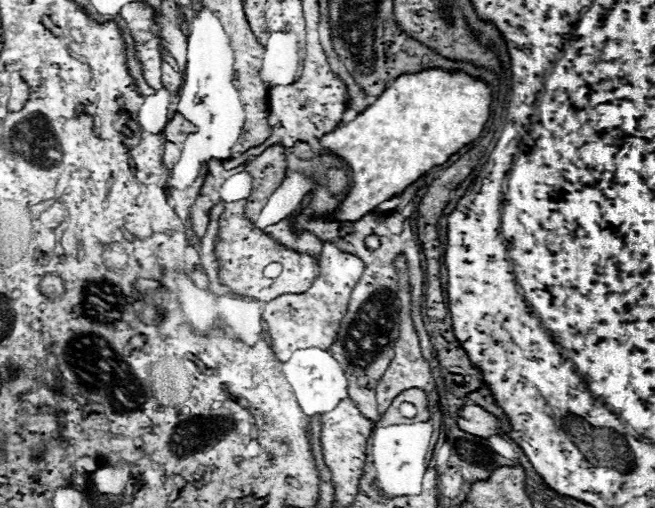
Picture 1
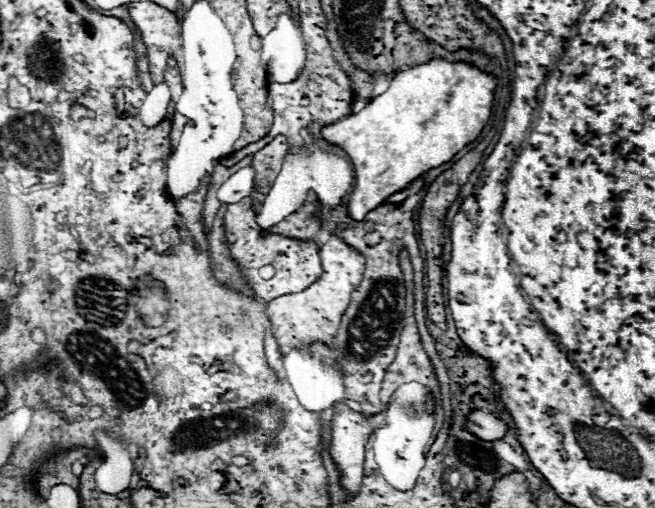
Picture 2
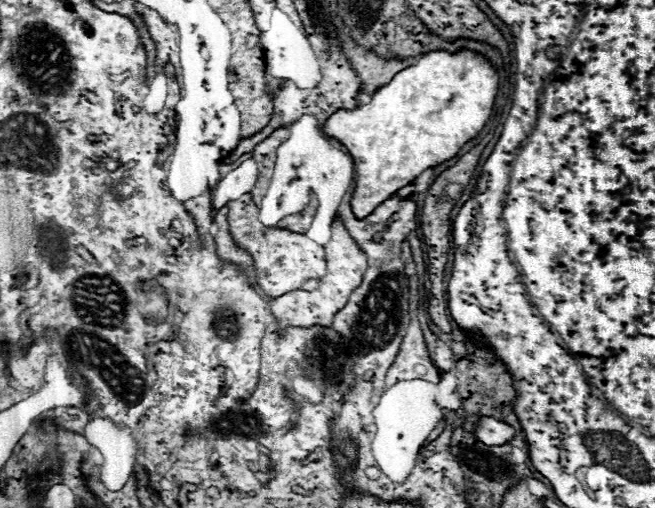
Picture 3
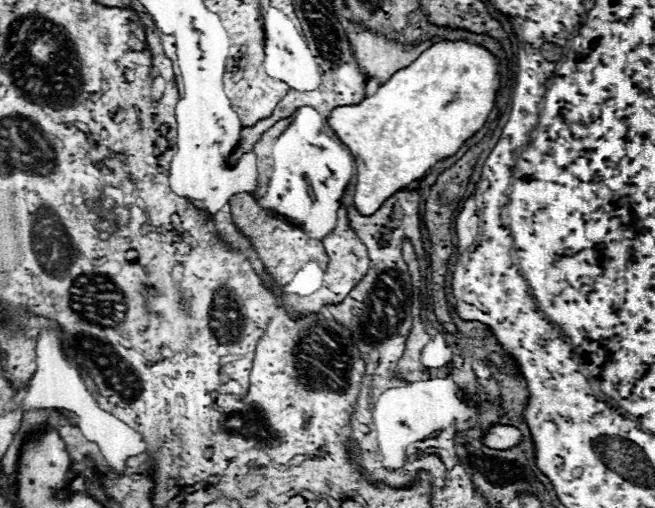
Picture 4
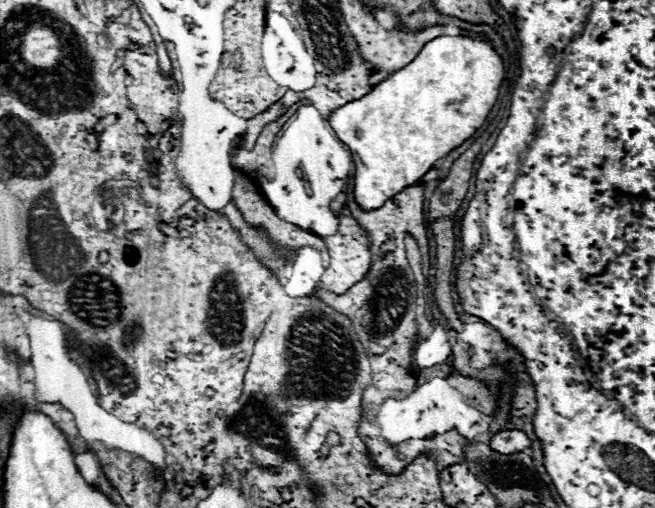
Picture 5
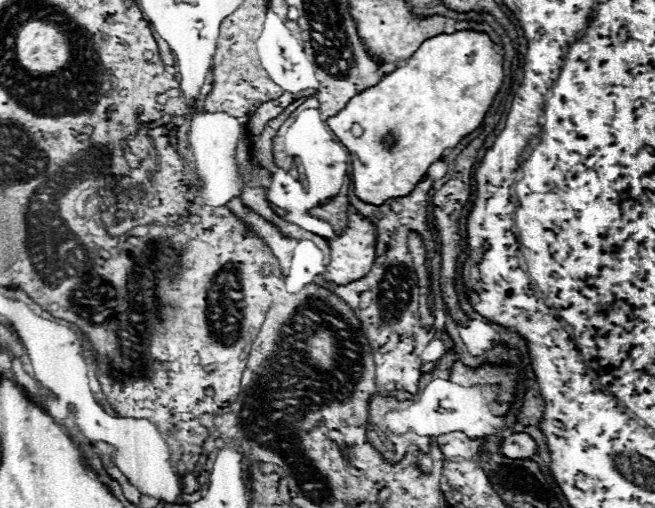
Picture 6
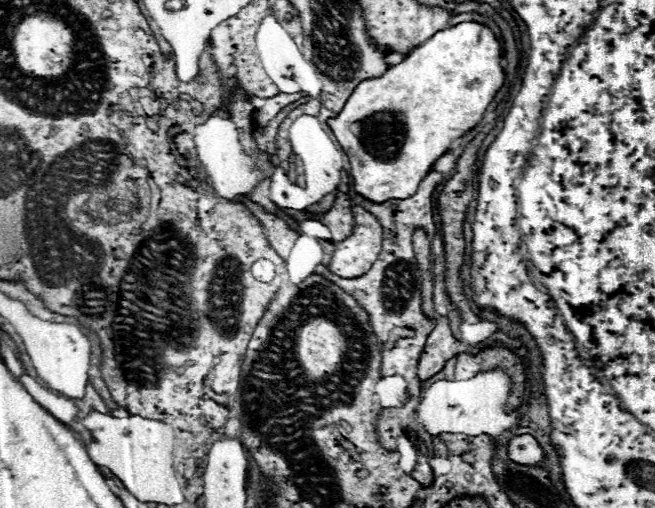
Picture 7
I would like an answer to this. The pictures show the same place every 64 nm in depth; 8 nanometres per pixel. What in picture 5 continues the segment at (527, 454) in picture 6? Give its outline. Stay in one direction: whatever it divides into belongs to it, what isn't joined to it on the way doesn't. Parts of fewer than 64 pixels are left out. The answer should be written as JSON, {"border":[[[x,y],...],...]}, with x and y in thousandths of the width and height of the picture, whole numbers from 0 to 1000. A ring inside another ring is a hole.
{"border":[[[773,846],[751,862],[748,882],[757,882],[757,890],[803,890],[809,882],[809,862],[794,846]]]}

